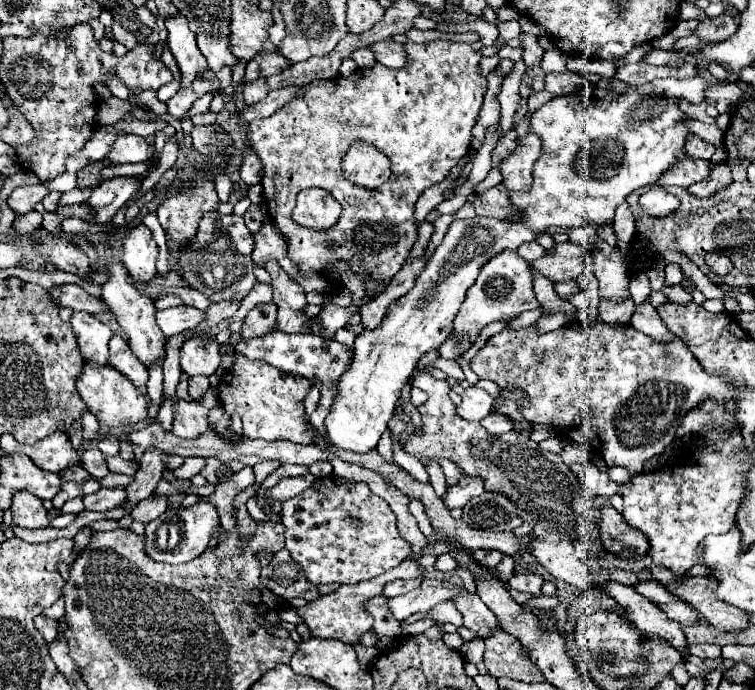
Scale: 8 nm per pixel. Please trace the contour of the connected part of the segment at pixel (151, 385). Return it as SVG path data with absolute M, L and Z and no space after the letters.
M163 360L153 364L149 369L146 388L152 401L148 408L148 417L156 418L160 409L160 398L163 394Z

